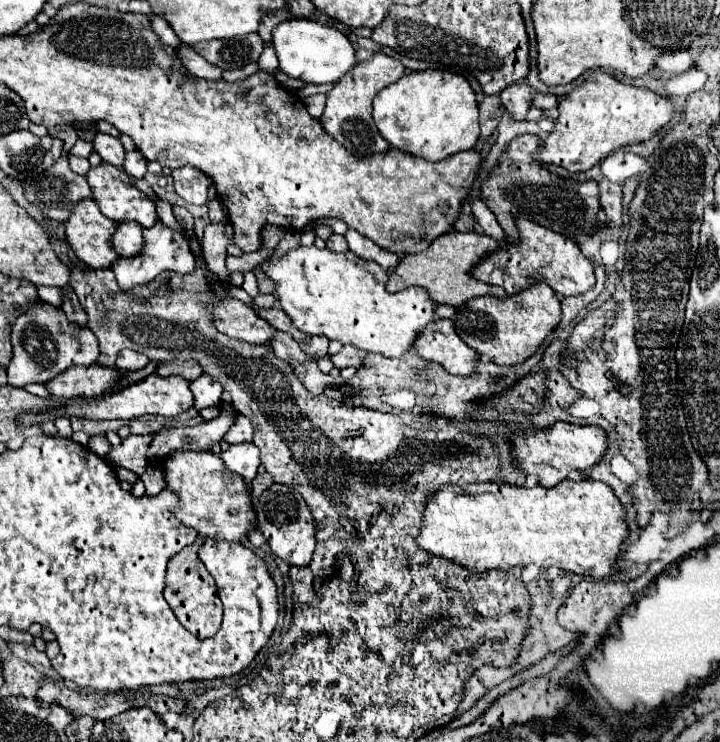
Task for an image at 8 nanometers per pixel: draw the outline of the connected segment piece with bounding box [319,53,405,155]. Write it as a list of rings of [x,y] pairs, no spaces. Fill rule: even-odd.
[[[375,53],[371,61],[357,63],[353,67],[353,73],[347,73],[327,93],[327,105],[319,119],[321,125],[337,143],[347,147],[355,155],[373,155],[373,153],[389,151],[389,143],[381,137],[379,129],[375,127],[375,121],[371,115],[371,103],[381,89],[399,81],[403,75],[405,75],[405,67],[401,65],[401,61],[397,61],[385,53]]]

